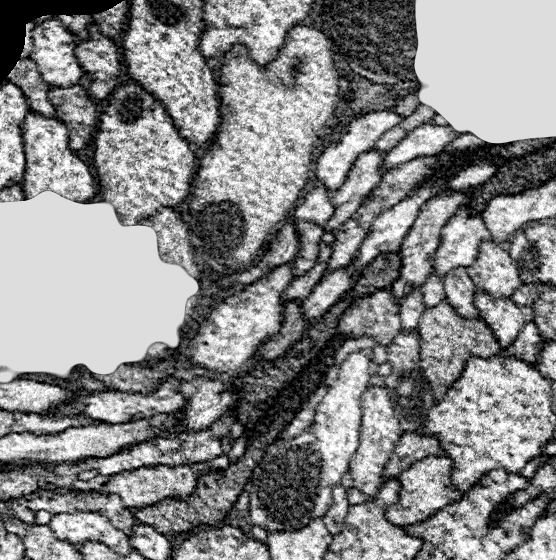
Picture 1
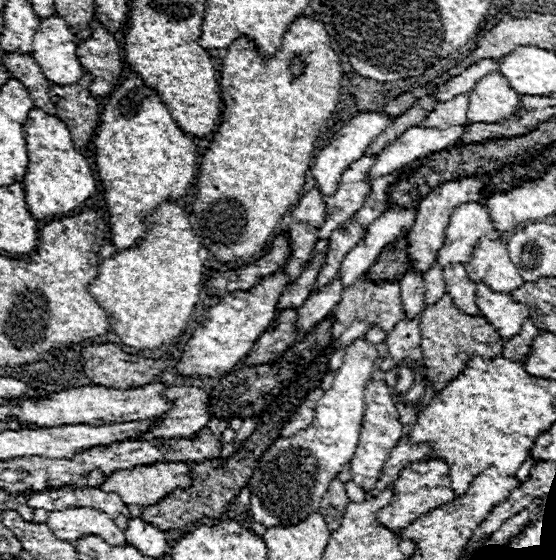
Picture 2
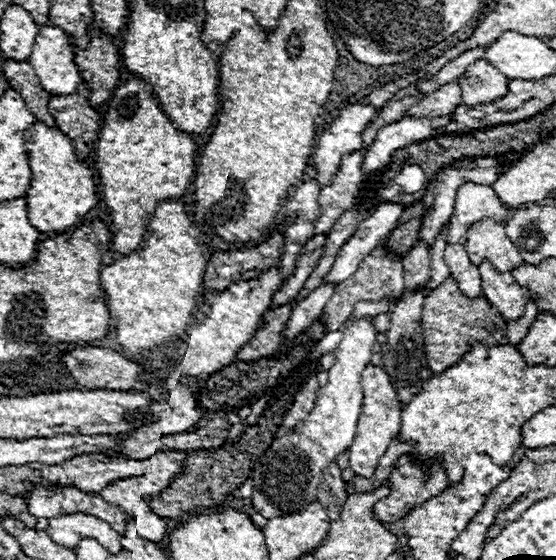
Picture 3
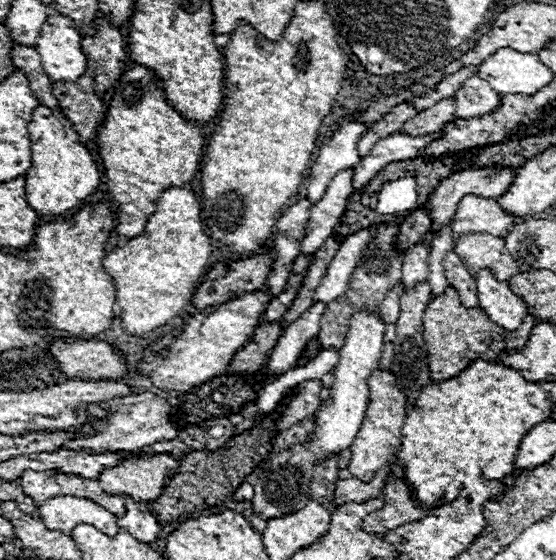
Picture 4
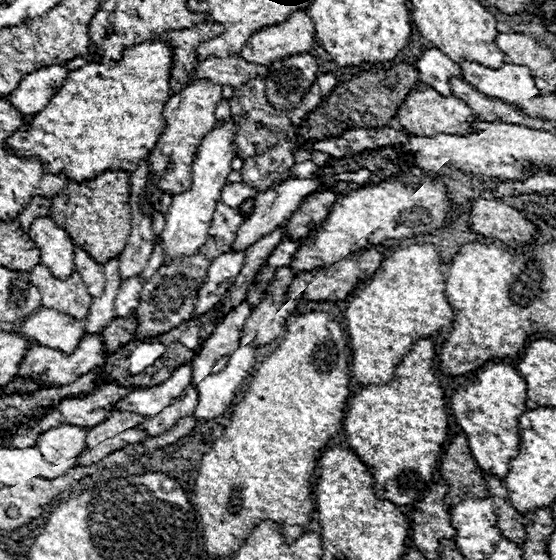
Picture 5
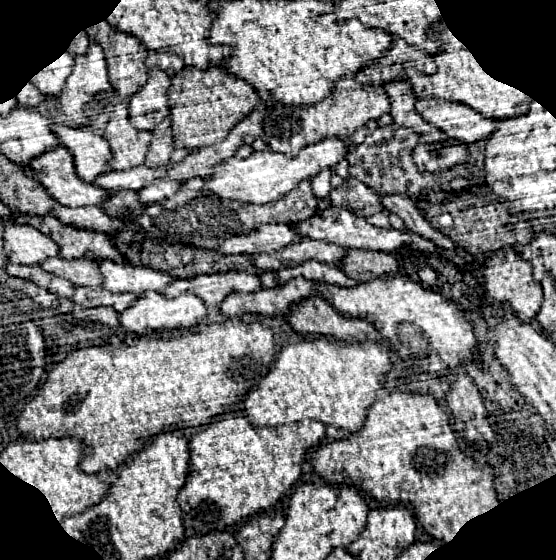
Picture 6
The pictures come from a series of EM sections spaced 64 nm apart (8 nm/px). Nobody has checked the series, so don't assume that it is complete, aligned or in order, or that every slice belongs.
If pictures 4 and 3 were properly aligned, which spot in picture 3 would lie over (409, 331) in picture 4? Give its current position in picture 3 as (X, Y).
(408, 319)

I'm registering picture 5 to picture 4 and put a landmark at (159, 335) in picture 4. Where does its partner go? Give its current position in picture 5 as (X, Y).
(410, 233)

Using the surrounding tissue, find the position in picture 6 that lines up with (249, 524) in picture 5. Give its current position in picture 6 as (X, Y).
(73, 427)

